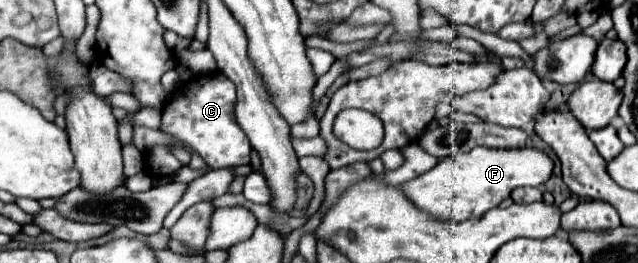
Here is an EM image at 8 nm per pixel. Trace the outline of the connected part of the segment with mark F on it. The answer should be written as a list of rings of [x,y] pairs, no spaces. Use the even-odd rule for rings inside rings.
[[[474,147],[466,153],[456,153],[442,159],[436,167],[422,173],[420,177],[402,185],[408,199],[442,221],[466,221],[482,217],[492,207],[500,205],[516,187],[540,187],[544,185],[554,169],[554,161],[534,147],[516,149],[494,149]]]

